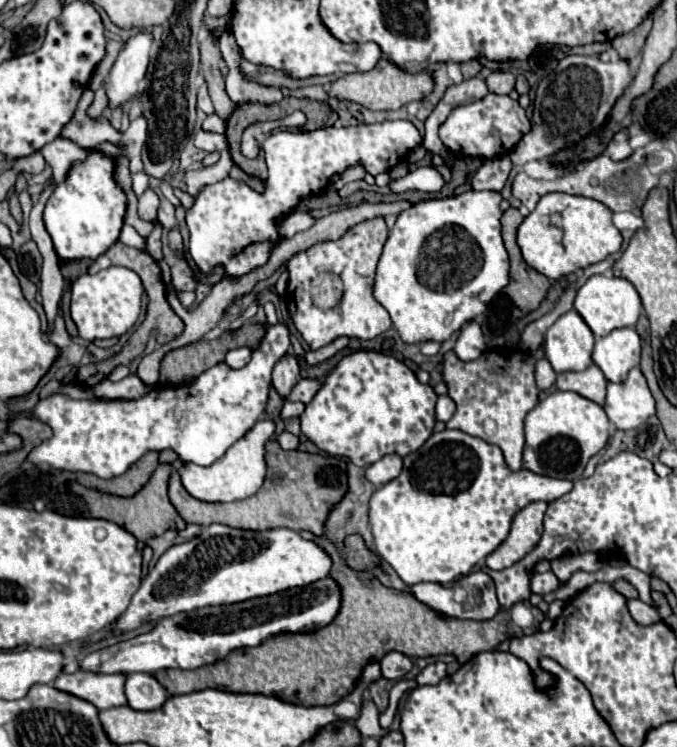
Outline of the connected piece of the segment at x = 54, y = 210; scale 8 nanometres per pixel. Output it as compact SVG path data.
M89 149L85 161L75 161L65 181L57 183L43 211L43 221L51 235L59 265L81 259L93 261L103 255L103 251L119 239L125 209L127 197L115 181L115 161L101 151Z

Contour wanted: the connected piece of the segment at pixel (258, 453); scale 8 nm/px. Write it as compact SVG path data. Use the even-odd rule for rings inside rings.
M261 419L259 423L255 423L255 427L237 443L233 443L227 453L217 459L211 467L199 467L193 463L181 463L177 467L183 487L201 501L237 501L237 499L245 499L251 497L253 493L257 493L263 485L265 473L267 473L267 463L265 463L265 443L273 437L275 433L275 423L269 419Z

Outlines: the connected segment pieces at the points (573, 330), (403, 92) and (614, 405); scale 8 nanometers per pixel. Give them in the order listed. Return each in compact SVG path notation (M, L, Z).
M575 309L561 315L545 335L545 357L555 373L587 369L593 363L591 351L591 329Z
M383 55L379 59L379 63L375 65L375 69L367 71L367 73L351 73L351 75L343 75L337 81L333 81L329 95L337 97L337 99L347 99L347 101L355 101L367 109L399 109L411 101L421 101L423 97L427 97L433 91L435 83L433 83L433 69L425 69L421 73L407 73L401 67L397 67L387 55Z
M639 367L629 371L623 383L607 385L605 413L617 429L635 429L655 415L655 399Z

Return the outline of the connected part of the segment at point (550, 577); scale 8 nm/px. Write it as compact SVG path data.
M547 571L547 573L535 573L531 577L529 589L531 589L531 593L545 595L545 593L551 593L551 591L559 589L559 581L557 581L557 577L551 571Z

